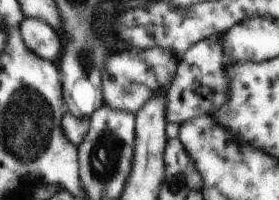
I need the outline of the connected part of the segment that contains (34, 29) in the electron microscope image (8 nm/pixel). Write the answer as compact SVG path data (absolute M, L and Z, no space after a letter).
M24 18L20 28L24 42L36 56L54 64L58 62L62 42L50 24L42 19Z

